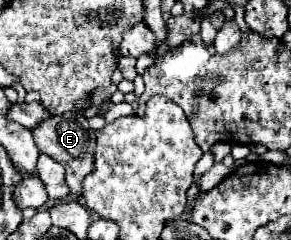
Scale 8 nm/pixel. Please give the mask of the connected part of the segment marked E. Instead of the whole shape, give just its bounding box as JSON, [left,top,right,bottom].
[34,115,96,197]

